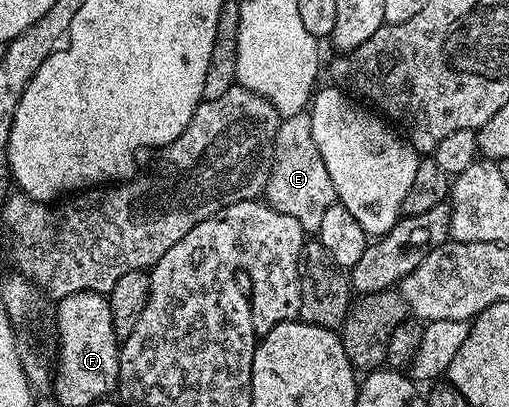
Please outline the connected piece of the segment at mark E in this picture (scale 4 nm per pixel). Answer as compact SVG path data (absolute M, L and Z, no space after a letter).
M305 112L284 117L274 132L273 167L269 170L263 196L275 210L291 214L307 234L316 234L319 222L323 222L323 214L327 214L327 206L337 200L331 174L327 174L327 166L315 146L315 138L311 138L311 122Z

